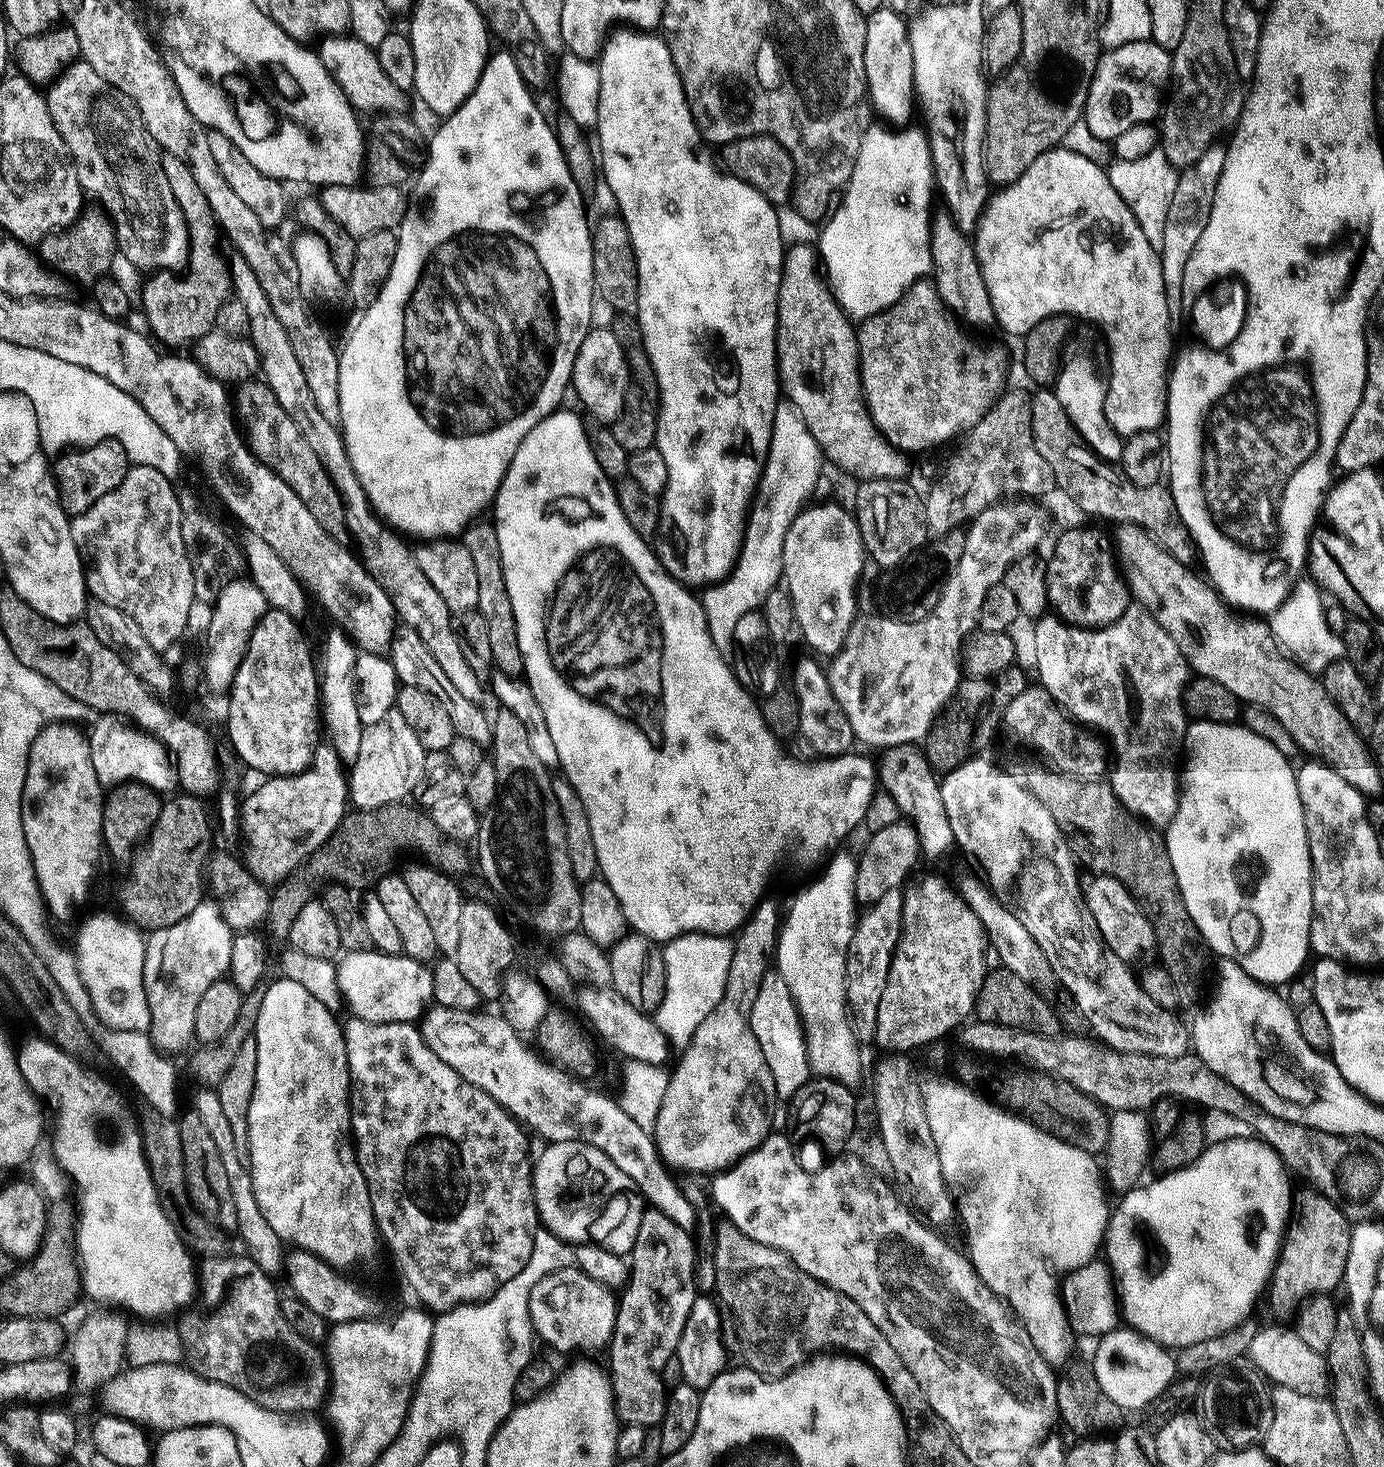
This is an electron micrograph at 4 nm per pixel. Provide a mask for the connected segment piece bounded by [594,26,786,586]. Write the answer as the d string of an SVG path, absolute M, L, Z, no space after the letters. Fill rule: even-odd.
M624 26L624 27L621 27L621 28L623 28L623 29L622 29L622 30L621 30L621 32L616 32L616 31L613 31L613 32L612 32L612 33L611 33L611 35L609 35L609 36L608 36L608 37L607 37L607 39L605 39L605 41L604 41L604 43L603 43L603 45L602 45L602 51L601 51L601 52L600 52L600 53L599 53L599 56L598 56L598 63L599 63L599 66L600 66L600 97L599 97L599 98L598 98L598 122L597 122L597 123L596 123L596 127L595 127L595 129L594 129L594 132L595 132L595 135L596 135L596 134L598 134L598 135L600 135L600 144L599 144L599 140L598 140L598 168L599 168L599 171L600 171L600 172L601 172L601 173L602 173L602 180L603 180L603 183L604 183L604 184L605 184L605 185L606 185L606 186L607 186L607 187L608 187L608 188L609 188L609 189L610 189L610 191L611 191L611 192L612 192L612 196L613 196L613 197L614 197L614 198L615 198L615 200L616 200L616 208L617 208L617 209L618 209L618 215L619 215L619 217L620 217L620 219L621 219L621 220L623 220L623 221L624 221L624 224L625 224L625 226L626 226L626 227L628 227L628 233L629 233L629 234L630 234L630 242L631 242L631 243L632 243L632 249L633 249L633 250L634 250L634 254L635 254L635 255L636 255L636 265L637 265L637 266L638 266L638 310L637 310L637 311L636 311L636 315L635 315L635 317L634 317L634 319L635 319L635 321L636 321L636 323L637 323L637 324L639 324L639 326L640 326L640 333L641 333L641 334L642 334L642 338L643 338L643 339L644 339L644 345L645 345L645 346L646 346L646 354L647 354L647 355L648 355L648 357L649 357L649 358L650 358L650 362L651 362L651 363L652 363L652 365L653 365L653 366L654 366L654 370L655 370L655 371L656 371L656 377L657 377L657 378L658 378L658 386L659 386L659 387L660 387L660 402L659 402L659 405L658 405L658 415L657 415L657 418L656 418L656 443L655 443L655 445L654 445L654 446L655 446L655 448L656 448L656 449L658 449L658 451L659 451L659 452L660 452L660 453L661 453L661 454L662 454L662 459L664 459L664 460L665 460L665 462L666 462L666 474L667 474L667 475L668 475L668 477L667 477L667 478L666 478L666 490L665 490L665 491L664 491L664 494L663 494L663 497L662 497L662 499L661 499L661 500L660 500L660 530L659 530L659 535L660 535L660 537L659 537L659 540L660 540L660 539L661 539L661 540L660 540L660 548L659 548L659 544L658 544L658 555L659 555L659 558L660 558L660 562L661 562L661 564L663 564L663 565L664 565L664 569L666 569L666 570L667 570L667 572L669 572L669 573L670 573L670 574L671 574L671 576L672 576L672 577L674 577L674 579L676 579L676 580L678 580L678 581L680 581L680 583L681 583L681 584L683 584L683 585L685 585L685 586L693 586L693 585L692 585L692 584L700 584L700 585L699 585L699 586L707 586L707 585L709 585L709 584L713 584L713 583L715 583L715 582L719 582L719 581L721 581L721 580L723 580L723 579L724 579L724 577L725 577L725 576L727 576L727 575L728 575L728 573L729 573L729 572L731 572L731 571L732 571L732 567L733 567L733 565L734 565L734 564L735 564L735 561L736 561L736 557L737 557L737 556L738 556L738 555L739 555L739 546L740 546L740 544L741 544L741 542L742 542L742 535L743 535L743 526L744 526L744 524L745 524L745 522L746 522L746 509L747 509L747 508L748 508L748 507L749 507L749 504L750 504L750 503L751 503L751 502L752 502L752 500L753 500L753 498L754 498L754 491L755 491L755 489L756 489L756 485L757 485L757 484L758 484L758 483L759 483L759 480L760 480L760 471L762 471L762 469L764 469L764 457L765 457L765 456L767 456L767 455L768 455L768 446L769 446L769 444L770 444L770 438L771 438L771 437L772 437L772 423L773 423L773 422L774 422L774 410L775 410L775 409L776 409L776 406L777 406L777 403L778 403L778 401L779 401L779 400L780 400L780 399L781 399L781 396L782 396L782 385L781 385L781 383L780 383L780 377L779 377L779 375L778 375L778 369L777 369L777 366L776 366L776 311L777 311L777 310L778 310L778 302L779 302L779 301L780 301L780 283L781 283L781 282L782 282L782 278L783 278L783 277L784 277L784 254L785 254L785 251L786 251L786 244L785 244L785 245L784 245L784 240L783 240L783 238L782 238L782 237L780 237L780 220L779 220L779 218L778 218L778 217L776 217L776 212L777 212L777 209L776 209L776 208L775 208L775 207L774 207L774 206L773 206L773 205L772 205L772 204L771 204L771 203L770 203L770 201L769 201L769 200L767 200L767 199L766 199L766 198L762 198L762 194L758 194L758 190L754 190L754 186L750 186L750 185L749 185L749 184L747 184L747 182L745 182L745 181L744 181L744 180L739 180L739 179L738 179L738 177L737 177L737 176L734 176L734 175L731 175L731 174L729 174L729 173L728 173L728 172L727 172L727 171L725 171L725 169L724 169L724 168L723 168L723 167L721 167L721 165L720 165L720 164L719 164L719 163L718 163L718 160L717 160L717 164L718 164L718 165L716 165L716 160L715 160L715 158L714 158L714 157L712 157L712 156L711 156L711 154L710 154L710 153L708 153L708 152L707 152L707 150L708 150L708 151L709 151L709 149L708 149L708 148L707 148L707 147L706 147L706 144L705 144L705 141L704 141L704 140L703 140L703 139L702 139L702 137L701 137L701 135L700 135L700 131L699 131L699 130L698 130L698 126L697 126L697 125L696 125L696 119L695 119L695 118L694 118L694 117L693 117L693 116L692 116L692 111L691 111L691 110L690 110L690 106L689 106L689 105L688 105L688 103L687 103L687 102L686 102L686 94L685 94L685 93L684 93L684 87L683 87L683 86L682 86L682 82L681 82L681 81L680 81L680 75L678 75L678 74L677 74L677 72L676 72L676 67L675 67L675 66L674 66L674 62L673 62L673 61L672 61L672 55L671 55L671 54L670 54L670 50L669 50L669 49L668 49L668 43L666 43L666 41L665 41L665 40L664 40L664 39L662 39L662 38L661 38L661 37L660 37L660 36L659 36L659 35L656 35L656 34L653 34L653 33L652 33L652 32L651 32L651 31L648 31L648 30L633 30L633 29L632 29L632 28L631 28L631 27L628 27L628 26Z

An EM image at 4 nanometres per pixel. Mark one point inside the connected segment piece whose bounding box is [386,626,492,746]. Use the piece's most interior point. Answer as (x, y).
(414, 665)

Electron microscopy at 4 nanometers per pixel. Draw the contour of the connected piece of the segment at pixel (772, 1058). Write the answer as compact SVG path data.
M769 974L762 982L754 1009L754 1031L758 1046L762 1048L762 1054L770 1066L777 1097L795 1097L810 1079L807 1042L796 999L790 994L790 986L786 986L779 974Z

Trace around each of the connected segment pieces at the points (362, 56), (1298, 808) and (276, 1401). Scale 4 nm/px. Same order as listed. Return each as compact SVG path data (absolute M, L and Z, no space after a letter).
M329 34L319 41L318 55L322 66L332 76L340 88L340 94L352 105L357 113L375 114L399 109L405 93L378 66L378 58L373 49L367 48L355 34Z
M1196 720L1189 723L1187 732L1184 733L1182 745L1186 755L1182 760L1182 783L1178 788L1176 813L1162 836L1162 847L1170 858L1170 866L1176 875L1176 881L1180 887L1180 897L1184 900L1186 910L1198 926L1205 945L1217 957L1238 962L1250 978L1254 978L1259 984L1267 986L1280 986L1287 980L1292 980L1300 972L1304 959L1310 956L1310 926L1312 925L1312 859L1310 858L1310 846L1306 834L1306 822L1302 814L1302 802L1298 798L1298 782L1296 781L1296 768L1291 764L1289 757L1284 756L1266 738L1258 738L1248 728L1239 723L1215 724L1209 720Z
M230 1254L222 1259L214 1258L213 1260L204 1260L198 1268L198 1286L200 1293L198 1296L198 1304L200 1300L200 1309L197 1310L196 1316L188 1316L184 1320L184 1325L179 1325L179 1333L183 1337L183 1359L186 1361L187 1367L196 1375L202 1377L203 1380L213 1380L219 1384L230 1386L234 1390L238 1390L242 1394L246 1394L246 1398L250 1398L254 1402L258 1402L258 1406L262 1406L266 1410L274 1410L275 1412L286 1412L289 1414L312 1414L315 1408L323 1409L330 1395L330 1373L328 1371L328 1361L326 1352L319 1344L312 1344L306 1338L302 1338L302 1334L298 1334L298 1330L294 1330L294 1326L290 1326L290 1322L286 1322L286 1314L282 1314L281 1293L276 1293L276 1288L272 1285L273 1277L269 1273L263 1272L257 1264L252 1260L251 1255L235 1256Z

